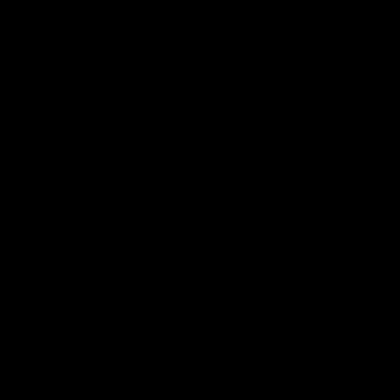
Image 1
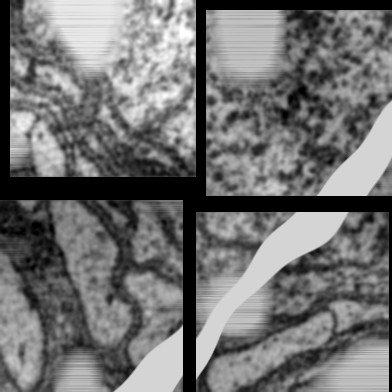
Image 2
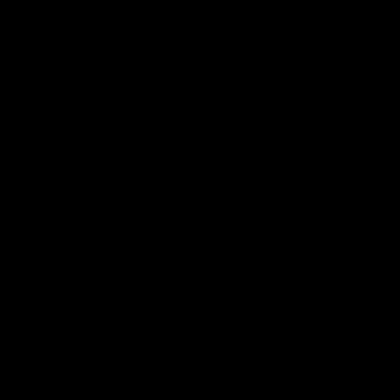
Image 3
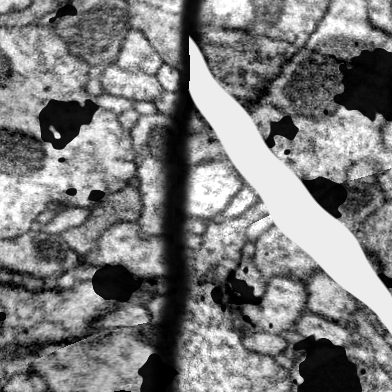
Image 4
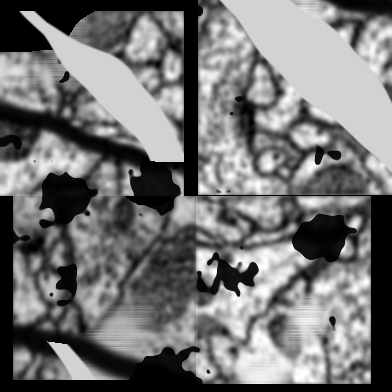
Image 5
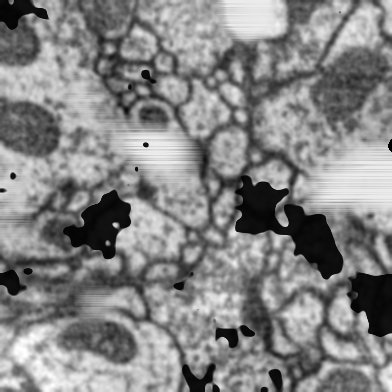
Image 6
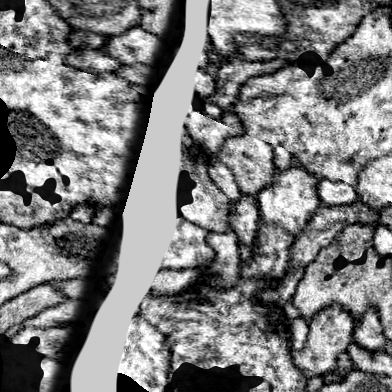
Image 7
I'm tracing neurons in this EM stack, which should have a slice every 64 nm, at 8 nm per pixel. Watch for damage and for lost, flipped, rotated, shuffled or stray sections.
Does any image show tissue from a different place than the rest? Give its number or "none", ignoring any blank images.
2

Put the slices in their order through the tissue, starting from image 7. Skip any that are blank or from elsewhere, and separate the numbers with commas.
7, 6, 4, 5

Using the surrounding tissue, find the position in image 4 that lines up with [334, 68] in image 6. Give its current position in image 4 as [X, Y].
[313, 63]

